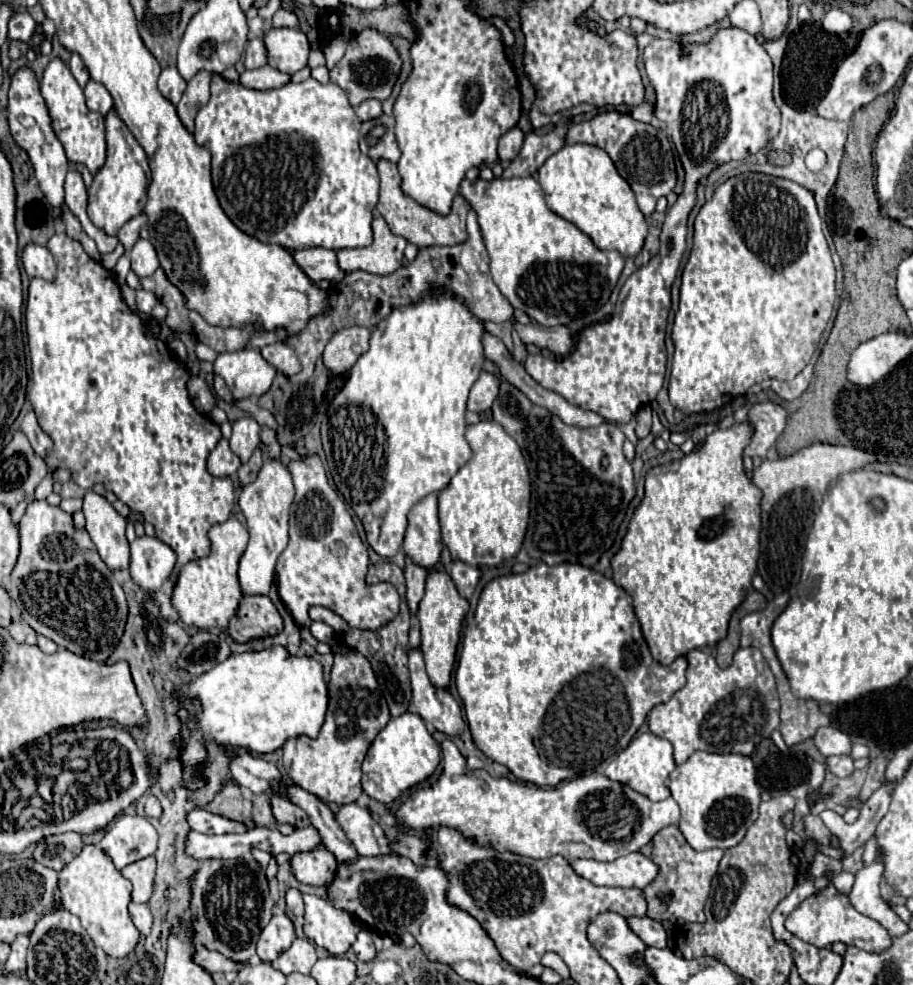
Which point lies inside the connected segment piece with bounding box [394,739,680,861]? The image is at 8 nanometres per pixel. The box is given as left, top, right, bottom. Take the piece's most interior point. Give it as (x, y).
(593, 817)

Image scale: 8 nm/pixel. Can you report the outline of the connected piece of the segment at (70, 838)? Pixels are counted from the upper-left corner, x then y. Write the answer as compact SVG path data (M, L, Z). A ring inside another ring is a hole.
M62 833L62 835L52 835L36 843L34 849L34 859L42 863L44 867L50 867L54 871L62 871L76 853L84 847L82 837L78 833Z

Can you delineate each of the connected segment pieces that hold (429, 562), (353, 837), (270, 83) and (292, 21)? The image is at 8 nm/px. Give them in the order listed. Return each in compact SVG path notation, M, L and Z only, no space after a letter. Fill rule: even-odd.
M428 495L412 507L404 537L404 553L422 569L430 571L440 561L442 537L438 525L438 495Z
M348 803L340 807L340 811L334 815L358 855L382 855L392 853L392 847L388 845L388 839L382 831L382 827L372 819L370 811L360 807L358 803Z
M264 65L264 67L260 67L260 69L246 69L246 71L240 75L240 83L242 83L244 87L260 89L260 91L278 89L278 87L286 85L288 81L290 81L290 75L280 73L280 71L272 69L270 65Z
M278 9L276 15L272 17L272 27L298 27L298 19L294 13Z

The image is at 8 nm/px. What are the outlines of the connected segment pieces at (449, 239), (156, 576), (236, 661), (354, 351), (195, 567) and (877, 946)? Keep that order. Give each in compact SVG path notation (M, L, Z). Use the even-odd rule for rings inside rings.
M384 159L378 161L378 173L380 173L380 201L378 201L376 209L378 209L380 217L384 217L384 221L388 223L388 227L394 235L400 235L406 241L418 245L418 249L432 247L432 245L460 245L468 239L468 233L466 233L468 205L466 205L466 199L462 195L458 195L454 199L450 215L442 217L442 215L418 205L414 199L404 195L404 191L400 189L402 179L400 179L394 163L384 161Z
M138 537L130 545L130 551L132 581L136 581L136 585L148 593L160 591L174 571L176 553L158 537Z
M280 645L264 649L264 651L252 651L252 653L240 653L240 655L230 655L226 661L210 669L208 673L202 673L194 677L190 683L180 685L180 689L174 689L174 699L180 703L176 709L176 717L180 721L180 763L182 763L182 781L186 789L202 789L208 781L198 773L198 765L208 763L208 753L206 753L206 739L212 739L216 745L230 749L230 747L240 747L246 751L254 751L260 755L272 753L284 745L290 737L296 735L308 735L316 737L326 715L328 707L328 689L326 681L322 677L322 665L314 661L312 657L294 657L288 655L288 651ZM194 701L200 703L200 709L194 709ZM184 703L190 703L186 707Z
M350 327L338 331L324 349L322 361L326 369L334 375L342 375L358 361L362 353L368 351L370 331L366 327Z
M228 519L226 523L218 523L208 531L208 539L210 539L210 553L204 559L194 559L190 563L186 563L180 573L178 579L172 587L172 607L178 611L180 619L188 625L188 627L196 627L196 629L226 629L228 621L232 615L236 615L238 603L242 599L240 593L240 585L236 581L236 573L238 573L238 559L246 549L248 543L248 529L238 521L238 519Z
M828 885L822 891L816 891L816 895L808 897L796 911L792 911L786 919L786 929L794 937L798 937L814 947L830 947L832 943L842 941L846 945L854 945L864 951L882 953L884 949L888 949L888 945L892 945L892 937L888 935L888 931L878 921L858 913L850 905L848 897L838 895L834 885Z

